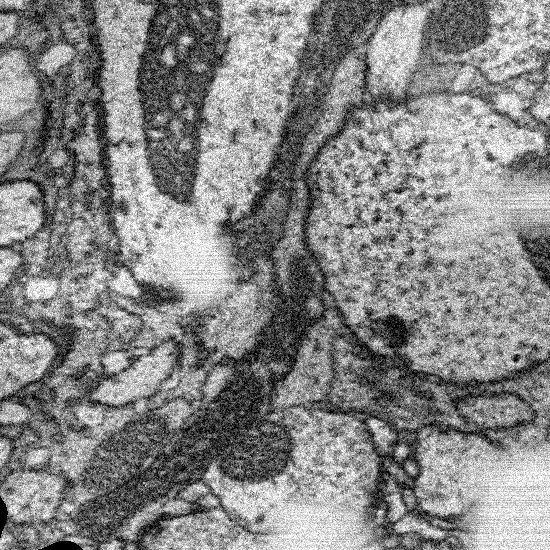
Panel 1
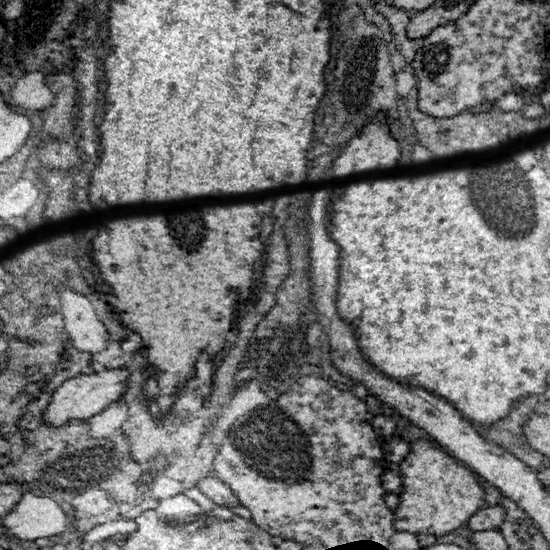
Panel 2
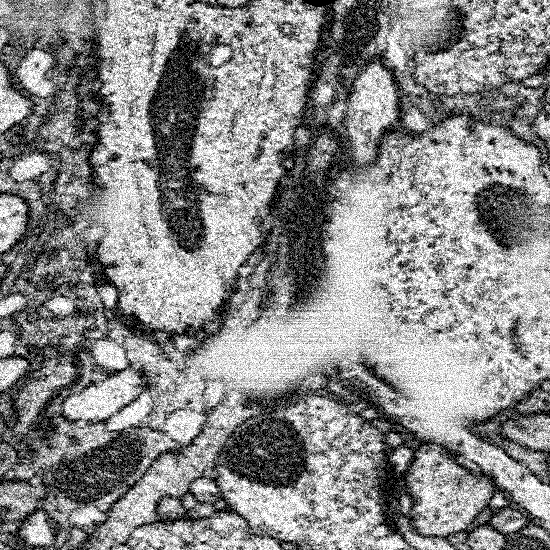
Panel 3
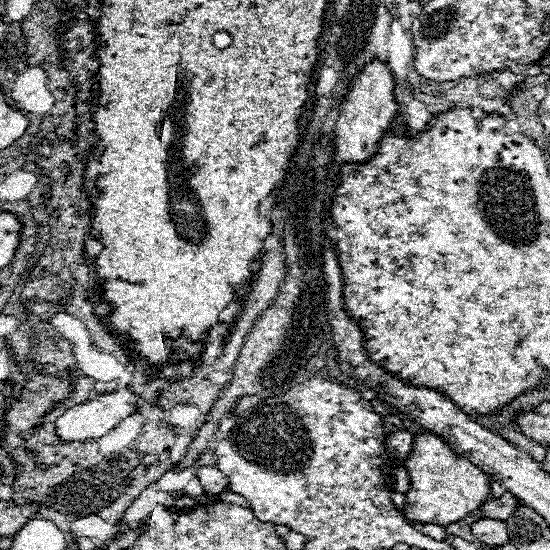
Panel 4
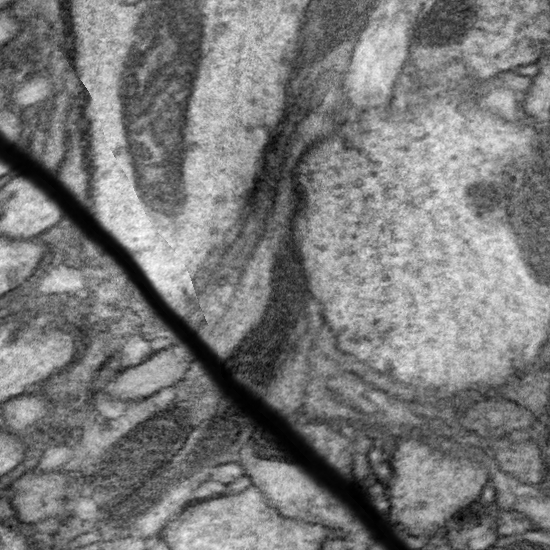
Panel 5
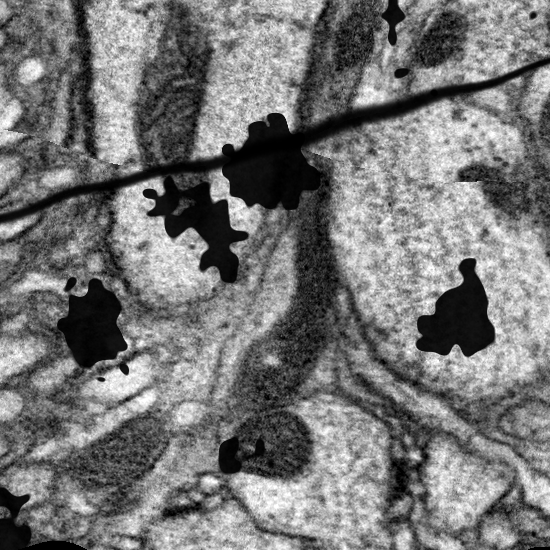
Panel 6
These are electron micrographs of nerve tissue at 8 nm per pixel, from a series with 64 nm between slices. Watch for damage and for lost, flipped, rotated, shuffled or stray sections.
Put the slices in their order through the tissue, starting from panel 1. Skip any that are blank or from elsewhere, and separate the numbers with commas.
1, 5, 6, 3, 4, 2

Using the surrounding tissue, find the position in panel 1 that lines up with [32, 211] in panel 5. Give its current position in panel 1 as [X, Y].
[6, 223]

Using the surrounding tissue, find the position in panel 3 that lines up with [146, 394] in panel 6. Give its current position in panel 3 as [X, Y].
[138, 405]

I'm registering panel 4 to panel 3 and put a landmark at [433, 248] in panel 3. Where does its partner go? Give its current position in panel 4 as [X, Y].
[434, 233]

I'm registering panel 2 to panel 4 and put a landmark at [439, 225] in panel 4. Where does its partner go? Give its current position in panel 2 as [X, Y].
[431, 214]

